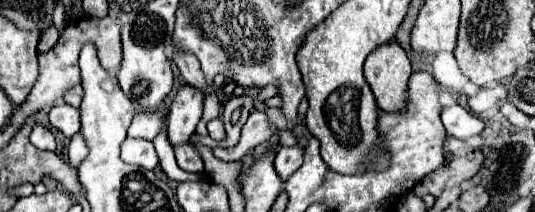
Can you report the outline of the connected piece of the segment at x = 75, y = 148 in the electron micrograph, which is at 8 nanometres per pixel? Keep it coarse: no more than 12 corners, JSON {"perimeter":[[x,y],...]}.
{"perimeter":[[80,133],[68,147],[70,165],[78,169],[88,151]]}

